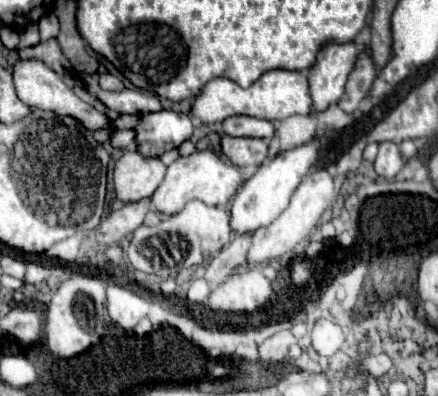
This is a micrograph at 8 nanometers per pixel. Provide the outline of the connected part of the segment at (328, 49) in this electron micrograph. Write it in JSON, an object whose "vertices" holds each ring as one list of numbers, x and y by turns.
{"vertices":[[354,41,328,43,320,49,314,67,308,71,314,111,324,111,328,105,340,101,346,79,362,53,368,53,368,45]]}

